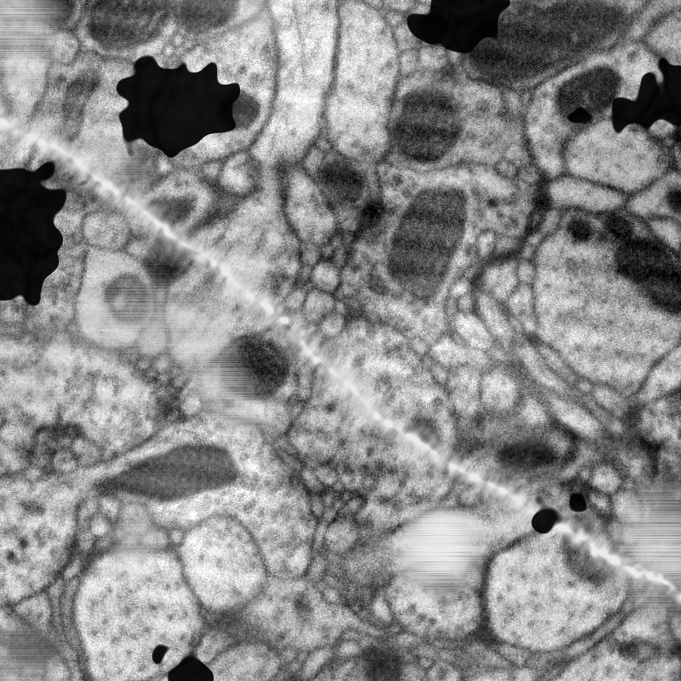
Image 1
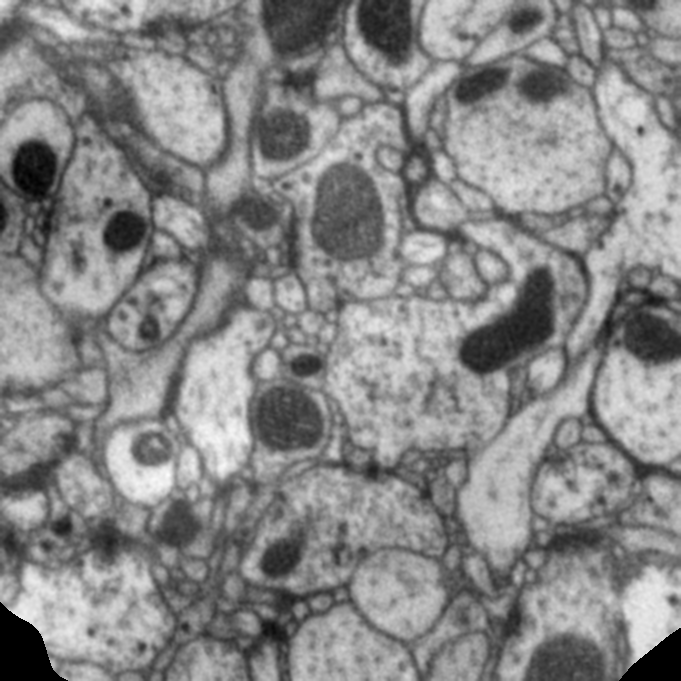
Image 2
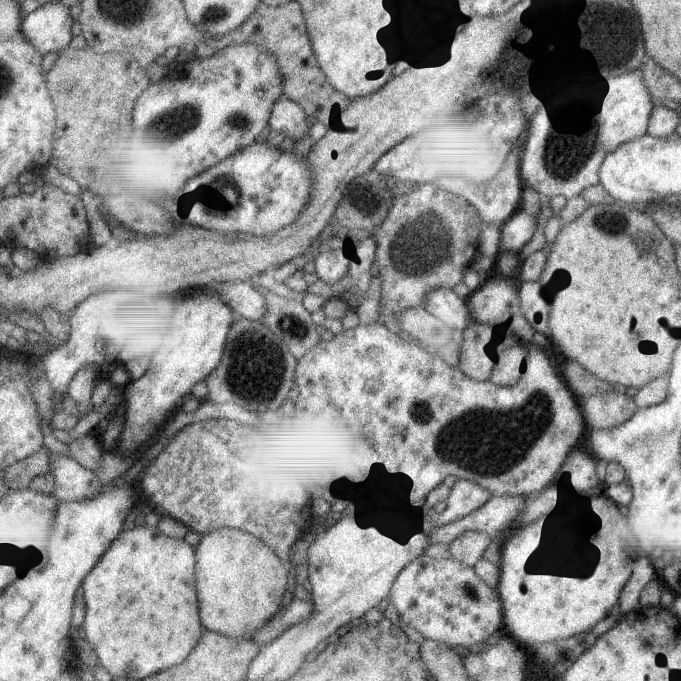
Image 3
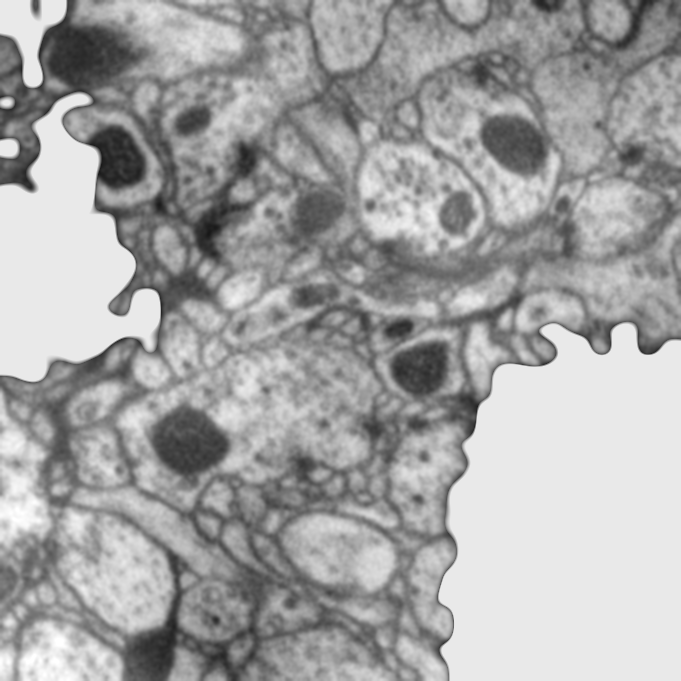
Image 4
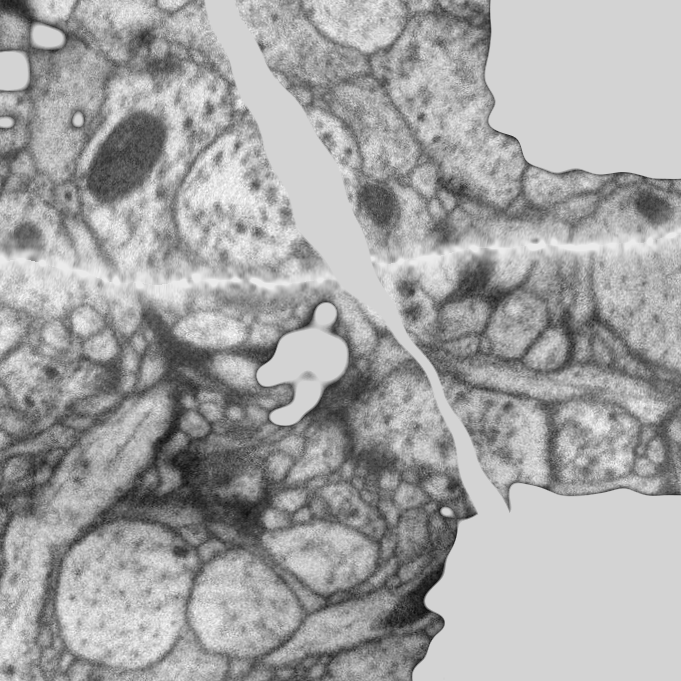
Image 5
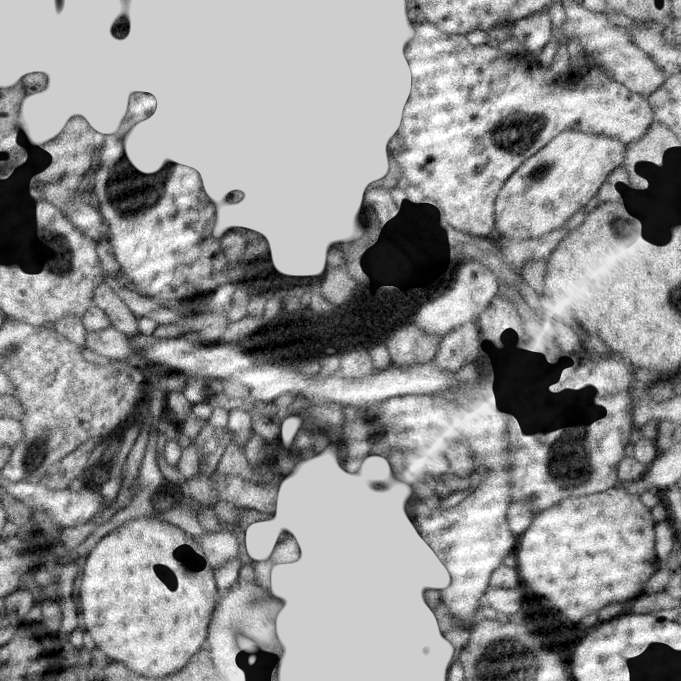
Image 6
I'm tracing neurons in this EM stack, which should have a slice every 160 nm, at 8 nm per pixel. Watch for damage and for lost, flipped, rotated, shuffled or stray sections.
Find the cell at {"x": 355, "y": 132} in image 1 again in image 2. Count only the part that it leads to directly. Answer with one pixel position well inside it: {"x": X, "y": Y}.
{"x": 179, "y": 104}

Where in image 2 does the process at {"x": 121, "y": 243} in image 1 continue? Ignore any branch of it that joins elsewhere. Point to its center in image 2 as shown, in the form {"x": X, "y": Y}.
{"x": 90, "y": 386}

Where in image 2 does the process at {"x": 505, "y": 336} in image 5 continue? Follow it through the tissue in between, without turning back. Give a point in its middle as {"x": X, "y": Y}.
{"x": 459, "y": 278}

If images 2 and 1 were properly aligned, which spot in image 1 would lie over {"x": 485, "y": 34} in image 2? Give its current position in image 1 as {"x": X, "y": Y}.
{"x": 640, "y": 189}

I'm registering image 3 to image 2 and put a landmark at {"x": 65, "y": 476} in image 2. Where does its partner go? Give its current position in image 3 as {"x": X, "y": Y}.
{"x": 41, "y": 272}

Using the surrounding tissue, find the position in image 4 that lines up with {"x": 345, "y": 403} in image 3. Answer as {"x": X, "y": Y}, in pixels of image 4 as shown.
{"x": 329, "y": 401}

